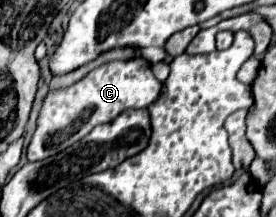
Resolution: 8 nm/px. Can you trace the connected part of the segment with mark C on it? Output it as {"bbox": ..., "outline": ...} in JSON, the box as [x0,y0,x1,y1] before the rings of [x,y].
{"bbox":[26,56,162,162],"outline":[[[144,56],[106,62],[94,68],[92,72],[88,72],[76,84],[68,88],[50,90],[42,102],[42,108],[38,114],[38,126],[28,146],[26,158],[30,162],[36,162],[66,150],[68,146],[78,142],[82,136],[90,134],[92,128],[114,120],[124,110],[148,108],[158,98],[160,90],[162,90],[162,82],[158,82],[158,78],[152,74],[152,66]]]}

